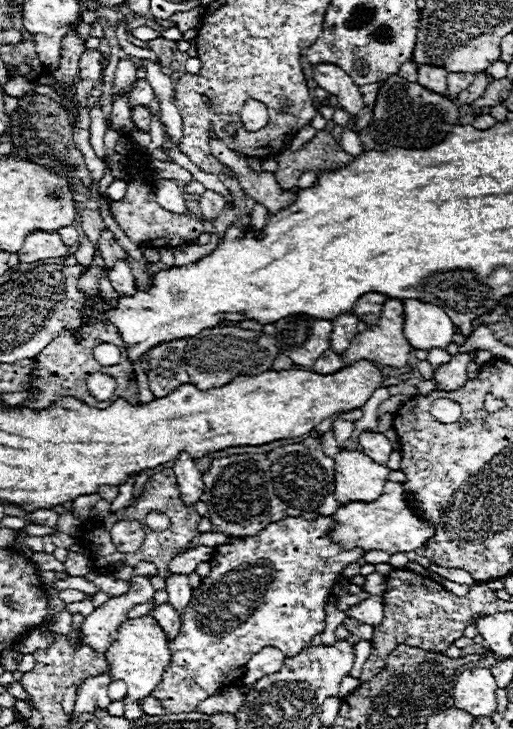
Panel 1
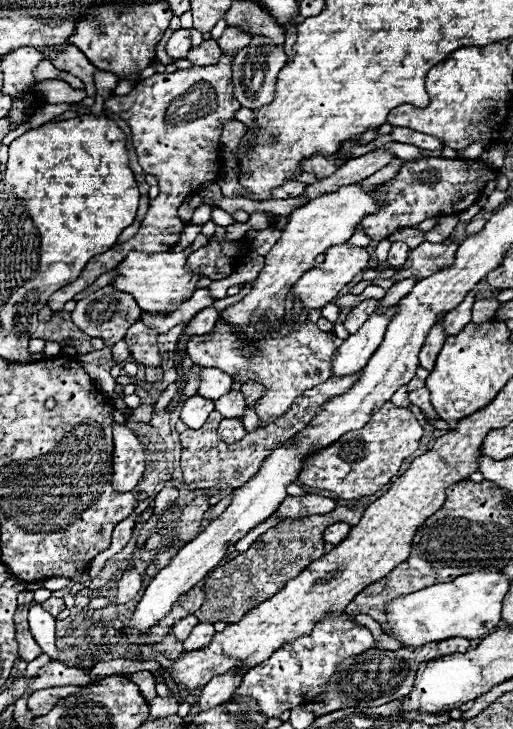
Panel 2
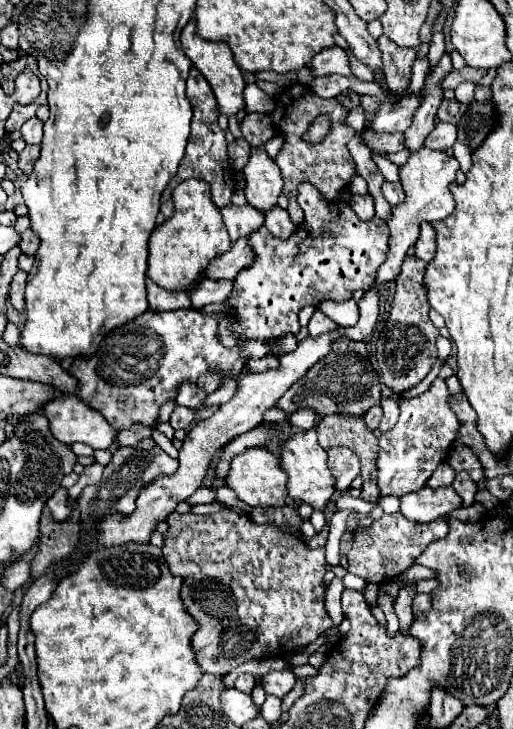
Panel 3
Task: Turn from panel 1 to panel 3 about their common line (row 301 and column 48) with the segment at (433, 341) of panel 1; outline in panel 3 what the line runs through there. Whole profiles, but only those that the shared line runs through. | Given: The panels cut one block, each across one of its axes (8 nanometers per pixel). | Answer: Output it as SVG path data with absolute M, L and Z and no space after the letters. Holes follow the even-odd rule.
M62 394L50 400L44 414L50 420L52 434L64 444L84 442L98 450L110 448L116 440L116 430L108 426L106 418L74 394Z

